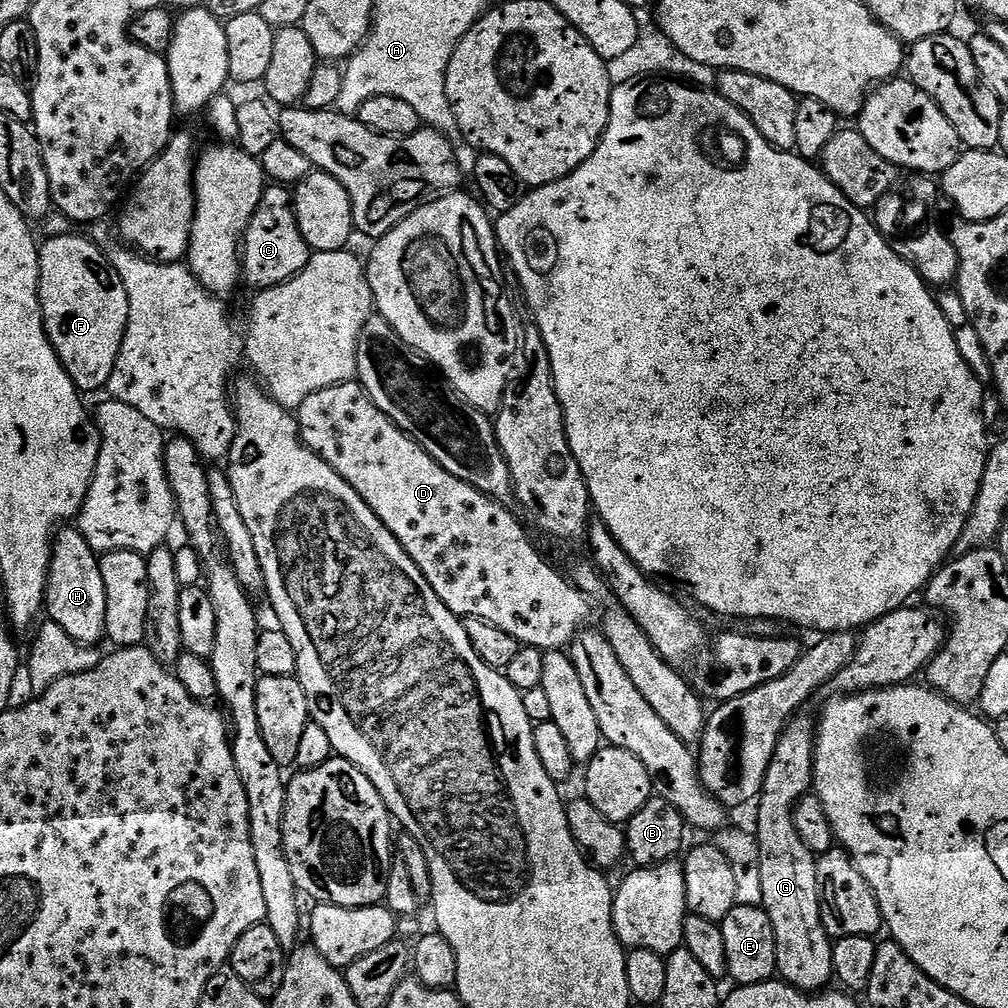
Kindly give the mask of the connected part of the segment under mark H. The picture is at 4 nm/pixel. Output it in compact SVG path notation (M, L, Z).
M61 527L52 538L44 608L47 619L60 626L77 643L96 646L100 644L99 640L105 639L106 582L102 582L100 556L93 552L90 542L82 538L79 527Z

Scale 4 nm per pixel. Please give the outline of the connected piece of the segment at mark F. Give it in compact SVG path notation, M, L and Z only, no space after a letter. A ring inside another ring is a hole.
M76 235L50 236L39 245L40 305L48 340L54 346L66 374L70 374L74 386L81 393L88 394L99 388L100 391L107 389L110 374L114 374L114 366L118 362L118 354L122 350L122 342L128 329L130 302L126 286L112 268L105 249L87 235Z

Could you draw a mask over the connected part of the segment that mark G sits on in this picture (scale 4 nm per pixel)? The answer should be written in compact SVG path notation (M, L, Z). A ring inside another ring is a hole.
M797 714L788 721L784 732L780 735L778 746L774 750L774 758L770 758L770 766L766 770L766 782L762 786L756 808L756 828L754 835L758 842L758 866L762 878L762 907L774 926L774 942L778 946L776 971L779 979L794 986L805 994L815 994L833 983L832 945L833 937L828 935L822 922L820 909L820 887L818 886L817 855L811 852L802 842L798 834L798 826L794 826L796 803L809 795L813 787L812 767L816 761L816 728L814 720L805 714Z

